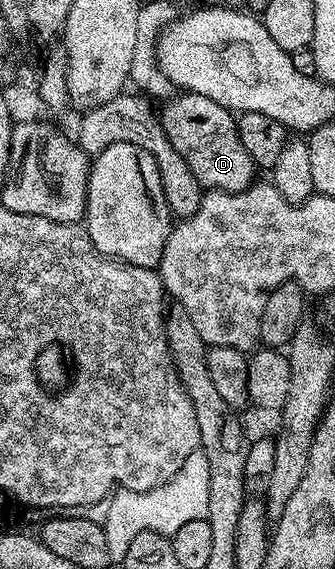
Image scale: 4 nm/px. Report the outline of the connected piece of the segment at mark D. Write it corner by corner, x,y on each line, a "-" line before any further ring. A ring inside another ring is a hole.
182,92
177,96
165,110
160,110
159,120
171,147
183,155
183,163
191,167
191,175
198,183
219,193
238,193
254,184
253,176
258,176
259,170
239,139
237,117
215,99
207,99
207,95

